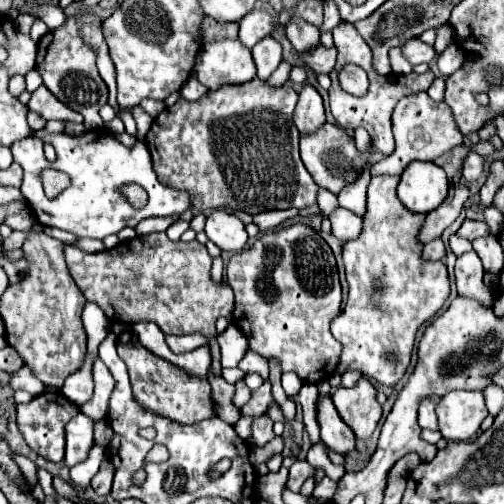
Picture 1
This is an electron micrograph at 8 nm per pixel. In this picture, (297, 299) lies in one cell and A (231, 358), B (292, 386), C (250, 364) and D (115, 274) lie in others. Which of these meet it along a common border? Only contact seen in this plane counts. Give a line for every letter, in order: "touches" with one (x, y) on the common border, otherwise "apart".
A: touches (242, 332)
B: touches (295, 373)
C: touches (258, 353)
D: touches (233, 299)

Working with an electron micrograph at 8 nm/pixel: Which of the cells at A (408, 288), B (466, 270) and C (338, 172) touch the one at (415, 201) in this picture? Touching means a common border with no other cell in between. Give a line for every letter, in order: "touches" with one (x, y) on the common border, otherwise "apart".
A: touches (402, 202)
B: apart
C: apart

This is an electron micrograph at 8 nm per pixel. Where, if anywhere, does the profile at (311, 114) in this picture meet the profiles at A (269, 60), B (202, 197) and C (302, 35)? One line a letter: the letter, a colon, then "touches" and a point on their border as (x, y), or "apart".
A: apart
B: touches (293, 112)
C: apart

